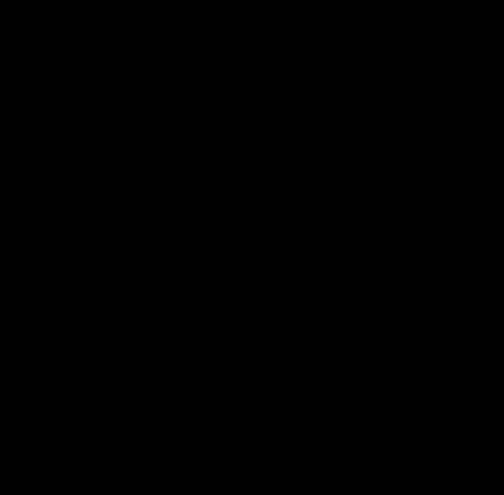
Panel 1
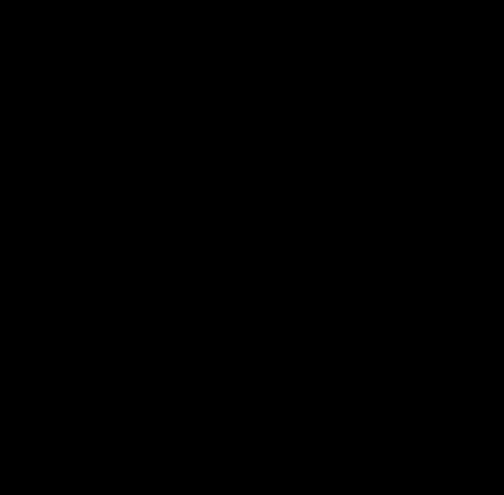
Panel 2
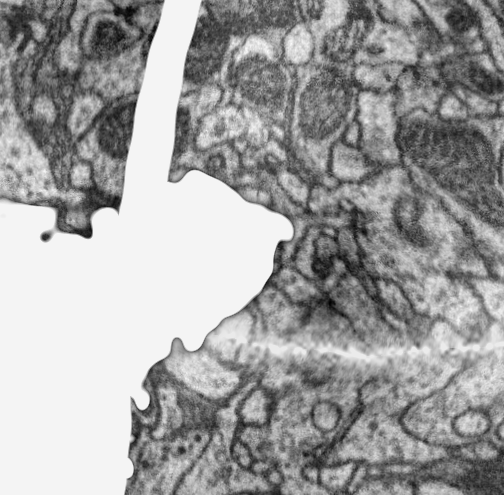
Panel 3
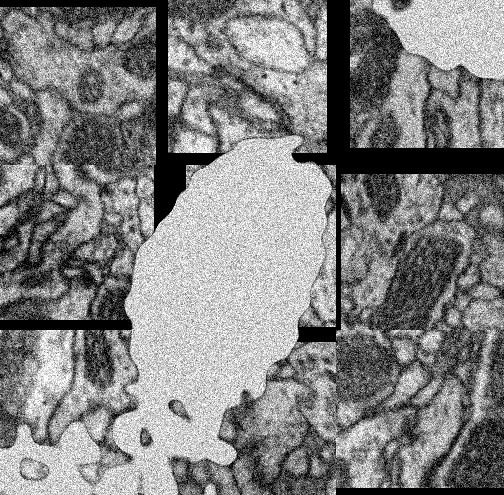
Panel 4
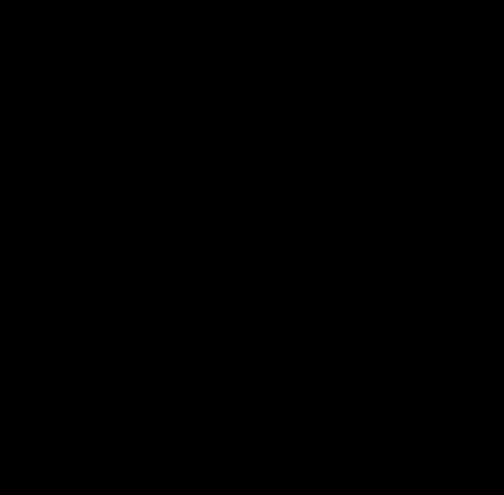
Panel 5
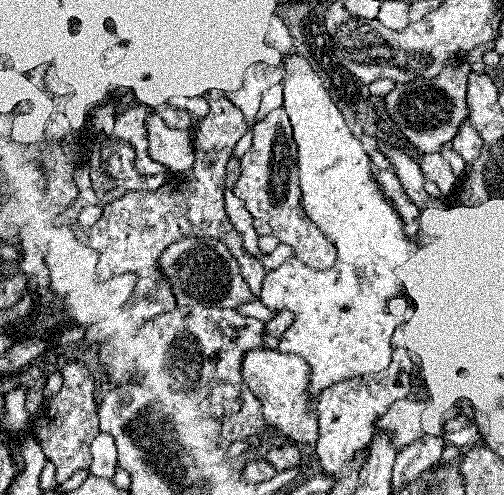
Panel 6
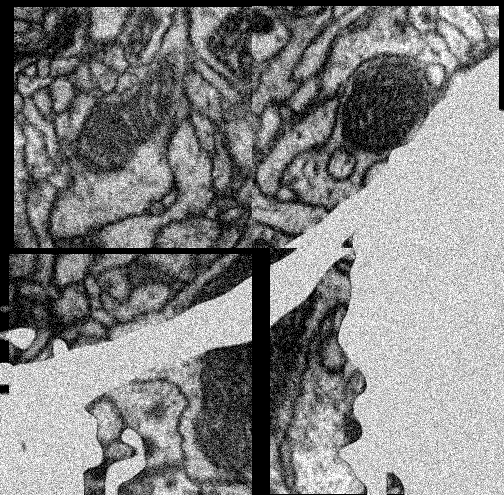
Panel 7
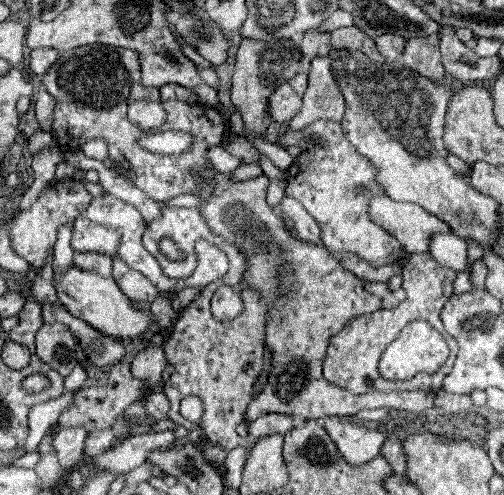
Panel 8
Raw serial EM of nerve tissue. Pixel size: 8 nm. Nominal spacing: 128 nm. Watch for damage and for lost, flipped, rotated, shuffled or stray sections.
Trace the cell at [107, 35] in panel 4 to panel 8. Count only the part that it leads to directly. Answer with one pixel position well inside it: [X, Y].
[323, 101]

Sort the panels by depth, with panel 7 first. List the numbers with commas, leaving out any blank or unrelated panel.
7, 8, 3, 6, 4

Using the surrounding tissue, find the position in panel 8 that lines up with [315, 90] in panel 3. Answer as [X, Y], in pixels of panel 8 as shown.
[264, 44]

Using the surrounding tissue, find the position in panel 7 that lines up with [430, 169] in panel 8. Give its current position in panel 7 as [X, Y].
[70, 195]

